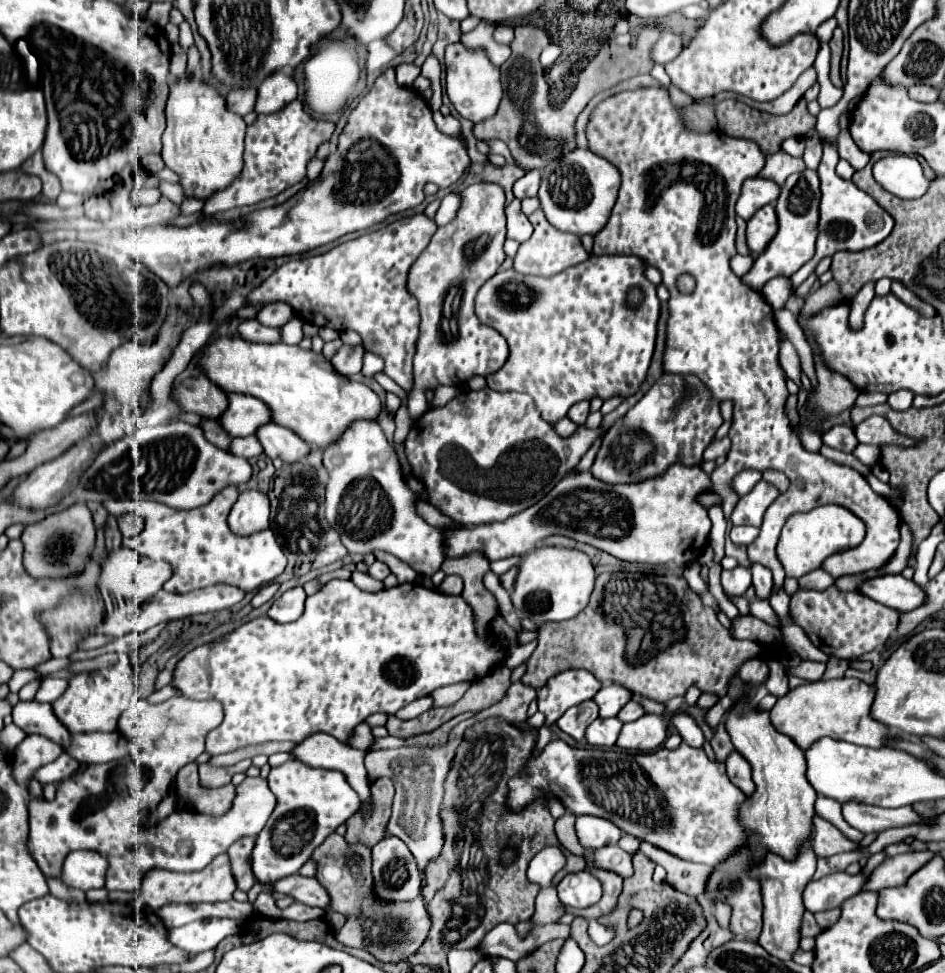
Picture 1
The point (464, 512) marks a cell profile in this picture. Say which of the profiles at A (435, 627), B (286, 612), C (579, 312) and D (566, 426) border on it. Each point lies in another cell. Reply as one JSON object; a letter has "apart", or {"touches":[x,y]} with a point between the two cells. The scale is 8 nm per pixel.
{"A":"apart","B":"apart","C":{"touches":[525,393]},"D":{"touches":[563,436]}}

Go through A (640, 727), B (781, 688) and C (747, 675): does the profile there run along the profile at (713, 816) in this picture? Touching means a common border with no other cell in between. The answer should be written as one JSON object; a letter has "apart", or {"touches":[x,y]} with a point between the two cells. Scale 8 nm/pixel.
{"A":{"touches":[640,752]},"B":"apart","C":"apart"}

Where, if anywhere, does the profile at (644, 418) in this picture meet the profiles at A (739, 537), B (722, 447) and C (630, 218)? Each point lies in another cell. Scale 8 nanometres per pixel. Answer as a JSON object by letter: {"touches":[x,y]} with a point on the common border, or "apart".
{"A":"apart","B":{"touches":[704,451]},"C":{"touches":[699,379]}}

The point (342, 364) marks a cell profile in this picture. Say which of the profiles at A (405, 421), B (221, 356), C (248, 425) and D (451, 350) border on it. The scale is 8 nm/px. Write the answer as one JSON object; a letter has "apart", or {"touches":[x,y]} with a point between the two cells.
{"A":"apart","B":{"touches":[338,371]},"C":"apart","D":"apart"}

